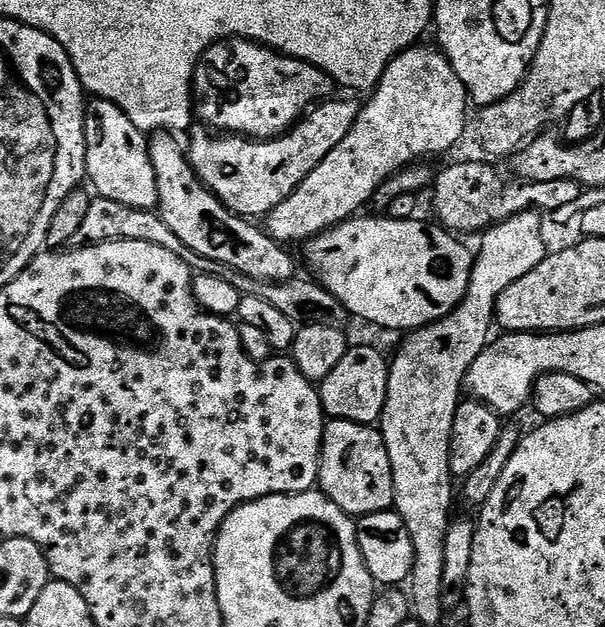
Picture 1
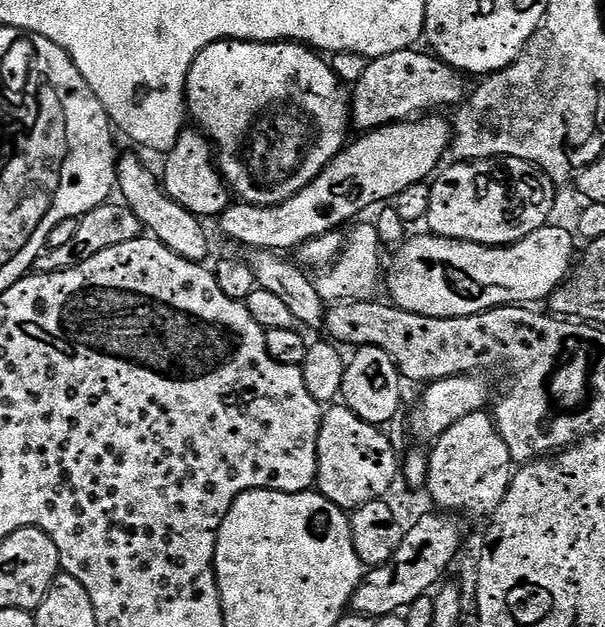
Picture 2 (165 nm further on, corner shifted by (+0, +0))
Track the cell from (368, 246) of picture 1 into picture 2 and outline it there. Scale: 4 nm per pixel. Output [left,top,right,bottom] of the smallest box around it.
[386,226,577,318]

